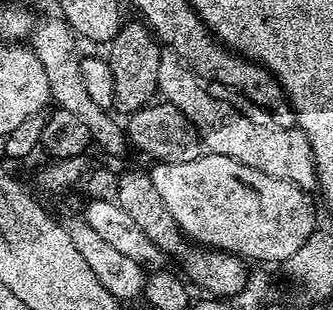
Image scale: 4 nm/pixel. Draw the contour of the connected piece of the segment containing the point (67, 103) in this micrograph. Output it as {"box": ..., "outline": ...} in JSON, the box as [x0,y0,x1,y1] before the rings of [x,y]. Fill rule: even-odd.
{"box":[31,17,127,155],"outline":[[[60,17],[54,19],[38,18],[33,24],[31,32],[31,49],[35,57],[39,57],[39,65],[43,65],[43,73],[47,73],[47,89],[49,98],[60,110],[67,113],[75,113],[83,125],[87,125],[92,142],[97,143],[109,155],[121,155],[127,148],[126,132],[122,124],[117,124],[112,114],[108,110],[95,105],[91,97],[87,95],[86,86],[83,85],[83,78],[80,72],[82,52],[77,52],[79,40],[74,35],[68,23]]]}

